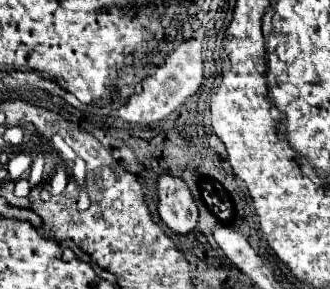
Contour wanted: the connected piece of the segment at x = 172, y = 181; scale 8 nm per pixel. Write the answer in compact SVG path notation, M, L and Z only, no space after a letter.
M161 175L157 183L159 191L159 217L167 227L179 235L187 235L195 229L199 211L197 203L181 177Z

